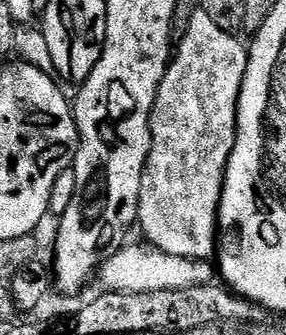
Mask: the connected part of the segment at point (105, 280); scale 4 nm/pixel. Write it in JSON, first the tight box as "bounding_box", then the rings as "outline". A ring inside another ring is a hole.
{"bounding_box":[99,244,215,293],"outline":[[[126,244],[117,250],[111,260],[106,261],[99,270],[99,281],[110,293],[150,293],[151,291],[175,291],[190,289],[196,285],[208,285],[214,280],[215,269],[209,261],[192,261],[186,257],[167,255],[161,249],[148,244]]]}

